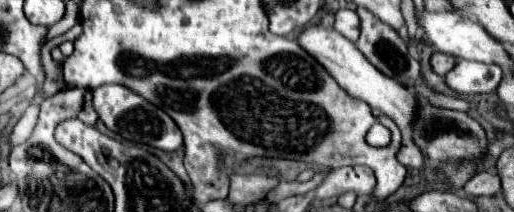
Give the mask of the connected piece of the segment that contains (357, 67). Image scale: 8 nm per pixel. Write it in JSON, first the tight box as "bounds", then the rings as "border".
{"bounds":[298,24,416,130],"border":[[[318,24],[318,26],[308,26],[306,30],[302,30],[298,34],[298,44],[308,54],[312,54],[312,58],[318,60],[318,64],[322,64],[324,70],[328,74],[332,74],[332,78],[348,94],[352,94],[358,100],[364,100],[370,108],[378,108],[382,114],[392,118],[400,130],[412,128],[412,116],[416,116],[416,96],[402,84],[396,84],[396,80],[388,80],[388,76],[384,76],[382,72],[376,72],[376,68],[372,68],[372,64],[368,64],[368,60],[356,48],[354,42],[340,36],[336,30],[332,30],[332,28],[328,30]]]}

